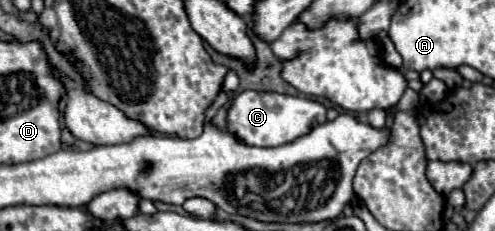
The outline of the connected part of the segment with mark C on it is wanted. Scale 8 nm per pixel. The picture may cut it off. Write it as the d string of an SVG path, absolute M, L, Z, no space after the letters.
M243 90L231 102L225 128L227 132L235 134L237 140L243 140L243 144L279 146L279 144L289 144L291 140L297 140L299 136L303 136L303 132L309 132L315 124L323 124L323 120L327 120L325 114L327 114L325 106L309 98L285 96L277 92Z

